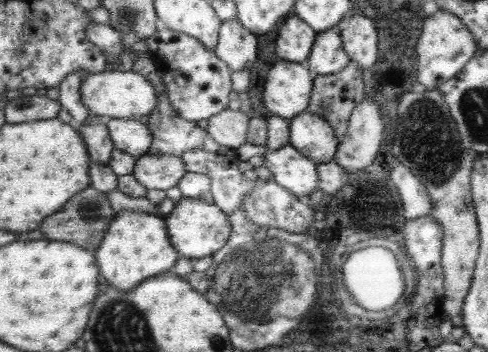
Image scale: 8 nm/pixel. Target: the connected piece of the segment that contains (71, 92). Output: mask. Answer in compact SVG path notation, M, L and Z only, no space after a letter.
M78 72L67 75L59 85L59 103L62 109L67 109L71 114L70 124L79 128L93 115L87 111L87 106L81 102L81 81L83 77Z

